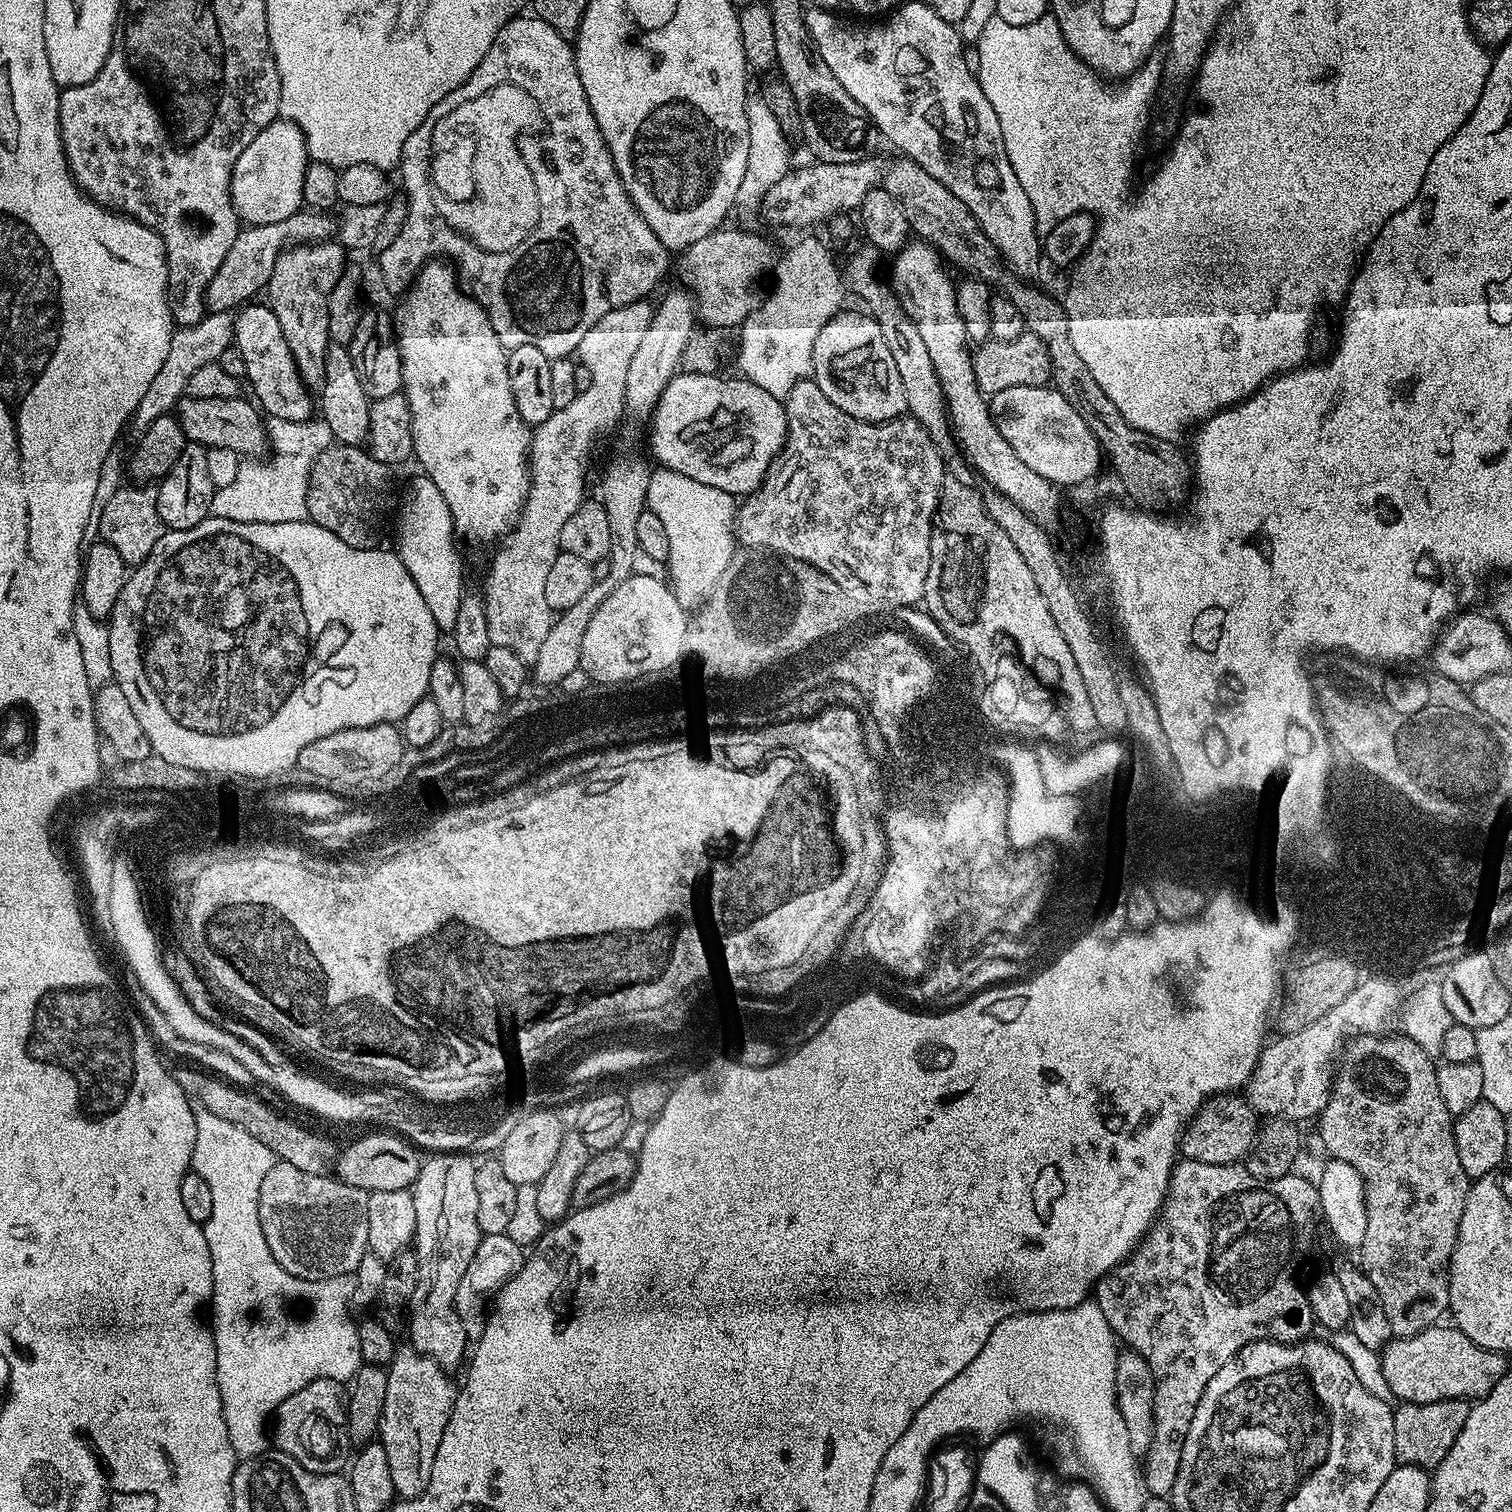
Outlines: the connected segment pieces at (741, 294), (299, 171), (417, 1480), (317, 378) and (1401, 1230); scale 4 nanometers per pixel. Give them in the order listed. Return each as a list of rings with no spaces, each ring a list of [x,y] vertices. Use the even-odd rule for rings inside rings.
[[[721,226],[715,228],[706,238],[698,238],[689,248],[679,253],[680,261],[675,261],[674,272],[680,275],[680,280],[685,289],[694,297],[698,305],[698,316],[712,328],[739,329],[744,319],[753,316],[762,303],[762,291],[760,287],[773,275],[778,259],[778,252],[772,249],[772,244],[764,236],[756,232],[743,232],[740,228],[728,228]]]
[[[277,118],[264,127],[262,134],[258,134],[256,144],[272,144],[272,152],[247,148],[238,154],[230,182],[232,205],[236,212],[243,213],[244,208],[276,208],[281,204],[284,209],[279,210],[279,218],[290,218],[292,211],[304,204],[304,172],[310,163],[304,135],[296,125]]]
[[[411,1346],[397,1347],[387,1369],[386,1402],[380,1415],[378,1440],[386,1446],[395,1495],[401,1500],[413,1500],[426,1490],[426,1482],[430,1482],[434,1454],[438,1454],[438,1442],[442,1442],[458,1388],[455,1383],[452,1385],[448,1377],[451,1375],[437,1360],[431,1360]]]
[[[336,242],[297,244],[285,247],[274,262],[274,274],[266,289],[266,303],[274,310],[286,334],[286,344],[296,363],[302,382],[310,390],[319,390],[326,382],[328,353],[328,295],[344,273],[345,249]]]
[[[1405,1034],[1392,1035],[1357,1036],[1347,1045],[1342,1056],[1342,1063],[1332,1082],[1332,1093],[1319,1114],[1318,1125],[1320,1124],[1320,1140],[1324,1143],[1325,1150],[1328,1151],[1327,1155],[1333,1160],[1350,1162],[1350,1166],[1354,1166],[1354,1170],[1358,1170],[1358,1174],[1362,1176],[1366,1198],[1366,1238],[1362,1238],[1362,1246],[1358,1250],[1358,1256],[1360,1256],[1358,1267],[1366,1274],[1366,1278],[1370,1278],[1374,1290],[1378,1290],[1378,1298],[1382,1302],[1382,1310],[1392,1327],[1392,1335],[1399,1338],[1413,1336],[1433,1327],[1439,1321],[1436,1319],[1448,1312],[1448,1263],[1452,1261],[1458,1226],[1462,1222],[1462,1210],[1466,1210],[1470,1178],[1466,1170],[1462,1170],[1462,1162],[1458,1158],[1458,1146],[1454,1142],[1452,1129],[1454,1117],[1446,1110],[1446,1102],[1442,1102],[1442,1094],[1438,1094],[1437,1065],[1432,1064],[1433,1057]]]

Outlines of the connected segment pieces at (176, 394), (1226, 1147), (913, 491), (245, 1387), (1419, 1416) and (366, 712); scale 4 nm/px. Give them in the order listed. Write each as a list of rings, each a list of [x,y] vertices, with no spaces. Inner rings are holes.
[[[208,312],[194,326],[177,327],[170,338],[170,350],[166,362],[162,362],[158,375],[150,381],[142,402],[138,402],[136,411],[130,421],[137,433],[144,433],[158,418],[169,415],[179,405],[185,395],[190,377],[202,366],[215,364],[222,354],[234,342],[234,316],[232,312]]]
[[[1236,1094],[1215,1097],[1207,1108],[1196,1113],[1192,1122],[1193,1126],[1189,1127],[1180,1137],[1180,1152],[1183,1159],[1211,1164],[1230,1164],[1245,1159],[1245,1149],[1256,1143],[1258,1112],[1248,1103],[1247,1099],[1240,1097],[1239,1100],[1238,1097],[1239,1095]],[[1212,1116],[1217,1116],[1220,1120],[1212,1120]],[[1203,1124],[1208,1124],[1208,1128],[1200,1128]]]
[[[815,379],[798,380],[790,390],[787,399],[783,401],[788,423],[788,436],[784,448],[773,459],[764,482],[759,491],[743,497],[742,503],[736,509],[736,534],[741,545],[748,548],[769,548],[780,556],[789,556],[792,562],[803,562],[822,570],[835,580],[845,580],[861,588],[872,584],[921,584],[926,586],[926,574],[930,570],[930,538],[932,537],[932,522],[936,518],[936,508],[940,505],[940,487],[944,485],[946,460],[939,446],[932,441],[930,434],[913,416],[903,415],[886,422],[866,422],[846,414],[846,410],[838,410],[826,394],[822,394],[819,383]]]
[[[210,1110],[200,1112],[196,1149],[192,1152],[190,1168],[206,1178],[214,1198],[214,1210],[210,1210],[210,1218],[202,1227],[210,1246],[212,1263],[210,1331],[212,1341],[216,1343],[216,1381],[230,1434],[230,1446],[234,1446],[240,1460],[248,1460],[269,1451],[270,1421],[276,1407],[286,1402],[290,1394],[315,1380],[351,1381],[361,1368],[357,1321],[352,1320],[353,1313],[350,1311],[354,1275],[303,1280],[282,1270],[278,1258],[274,1258],[274,1254],[270,1254],[270,1246],[266,1246],[266,1234],[262,1234],[258,1218],[258,1190],[270,1166],[277,1163],[276,1156],[266,1150],[254,1134],[240,1136],[242,1126],[224,1128],[226,1118],[208,1120],[209,1114]]]
[[[1439,1400],[1425,1404],[1401,1403],[1399,1407],[1392,1414],[1397,1461],[1401,1464],[1417,1464],[1419,1468],[1425,1470],[1435,1470],[1442,1462],[1442,1458],[1450,1454],[1450,1446],[1454,1446],[1454,1438],[1462,1434],[1462,1426],[1466,1426],[1469,1401]]]
[[[209,515],[207,520],[203,520],[198,526],[190,530],[168,530],[162,538],[150,550],[150,554],[141,564],[135,565],[127,577],[122,594],[118,594],[118,602],[114,602],[112,615],[107,617],[106,625],[109,630],[110,640],[110,666],[112,667],[112,679],[120,687],[122,694],[126,694],[126,702],[130,702],[130,707],[134,710],[134,715],[138,717],[138,723],[142,730],[147,731],[147,737],[155,751],[165,757],[170,762],[184,762],[186,764],[205,764],[208,768],[233,768],[234,770],[254,770],[257,774],[284,774],[286,770],[295,765],[298,754],[302,754],[302,746],[310,746],[310,742],[318,742],[318,738],[326,738],[326,734],[334,734],[340,728],[361,728],[362,726],[374,726],[375,724],[396,724],[404,720],[406,714],[418,703],[423,696],[428,695],[428,683],[430,682],[430,666],[438,659],[436,643],[442,636],[441,629],[437,628],[430,610],[426,607],[426,601],[422,599],[422,594],[418,591],[418,586],[414,586],[414,578],[410,578],[410,570],[402,566],[399,556],[395,551],[387,547],[379,548],[355,548],[346,546],[342,538],[330,534],[322,526],[313,524],[311,520],[287,520],[286,522],[274,522],[273,524],[255,524],[254,522],[234,522],[230,518],[218,518]]]

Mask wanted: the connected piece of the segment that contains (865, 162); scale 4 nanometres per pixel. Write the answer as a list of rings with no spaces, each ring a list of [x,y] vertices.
[[[857,158],[852,163],[812,163],[798,170],[790,170],[782,180],[767,191],[760,210],[774,224],[810,226],[824,223],[837,215],[857,211],[866,194],[883,183],[887,161],[880,158]]]

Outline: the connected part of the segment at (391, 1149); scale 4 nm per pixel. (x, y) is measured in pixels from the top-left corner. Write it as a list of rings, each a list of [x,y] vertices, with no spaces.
[[[376,1130],[373,1136],[361,1135],[347,1147],[336,1157],[334,1175],[337,1180],[358,1186],[369,1194],[382,1190],[411,1189],[416,1183],[422,1160],[416,1157],[417,1149],[407,1139],[388,1130]]]

